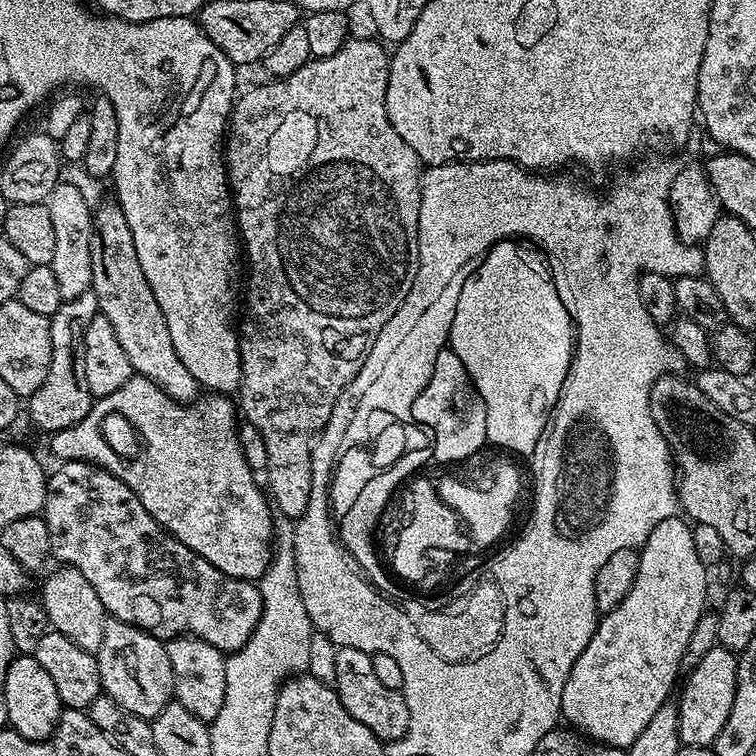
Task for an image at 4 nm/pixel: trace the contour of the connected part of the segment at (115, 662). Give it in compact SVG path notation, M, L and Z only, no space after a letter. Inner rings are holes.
M109 618L102 634L102 646L94 653L98 662L103 695L114 698L122 710L151 722L166 705L173 703L172 671L167 647L133 624Z

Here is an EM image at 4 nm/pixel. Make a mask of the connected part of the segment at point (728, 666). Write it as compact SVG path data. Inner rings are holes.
M711 648L694 666L694 670L687 673L688 680L679 689L678 699L678 734L681 745L709 747L718 738L722 726L726 726L726 718L730 718L730 706L734 706L734 694L736 693L736 662L737 653L729 648Z

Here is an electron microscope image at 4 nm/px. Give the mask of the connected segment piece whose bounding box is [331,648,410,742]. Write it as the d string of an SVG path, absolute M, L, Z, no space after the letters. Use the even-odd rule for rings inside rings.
M336 648L334 654L331 679L342 706L346 706L349 714L358 718L358 722L362 722L362 726L369 728L382 742L403 738L406 726L410 726L410 710L404 701L403 691L390 690L377 679L369 653L353 648Z

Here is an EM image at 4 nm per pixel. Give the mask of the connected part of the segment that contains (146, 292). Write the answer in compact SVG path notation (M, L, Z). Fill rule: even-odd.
M115 199L96 204L92 213L92 237L90 238L90 262L92 263L91 291L97 298L99 315L105 316L114 326L114 335L122 345L126 358L130 358L133 373L154 382L170 398L188 402L197 395L198 385L194 374L182 366L166 318L162 318L162 306L142 274L142 262L138 262L138 250L134 250L134 234L126 223L126 214Z

